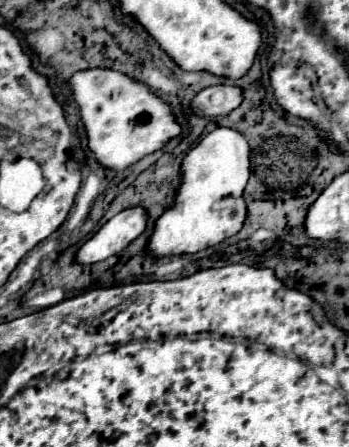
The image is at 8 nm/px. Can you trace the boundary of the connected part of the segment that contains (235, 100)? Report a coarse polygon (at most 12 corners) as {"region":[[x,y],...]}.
{"region":[[233,85],[197,93],[191,107],[201,117],[227,115],[243,101]]}

